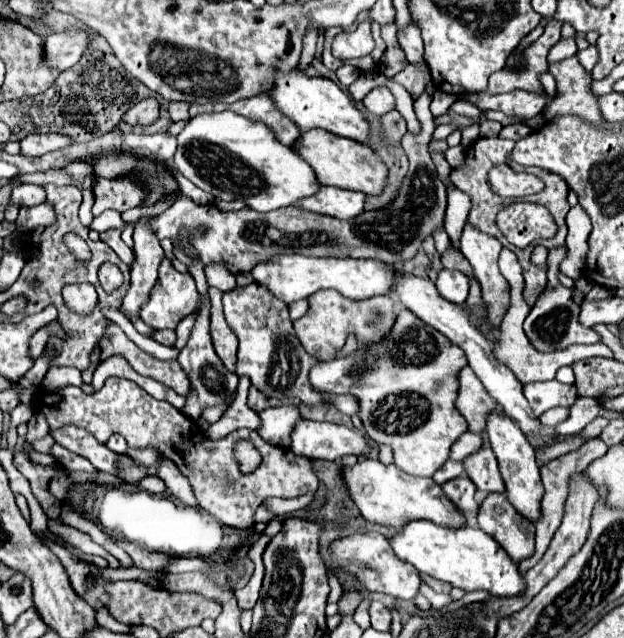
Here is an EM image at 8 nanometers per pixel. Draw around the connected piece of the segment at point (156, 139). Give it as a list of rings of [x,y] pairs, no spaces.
[[[121,134],[119,136],[119,144],[127,150],[139,150],[143,154],[167,160],[167,156],[173,156],[173,150],[177,148],[177,140],[175,136],[169,134]]]

